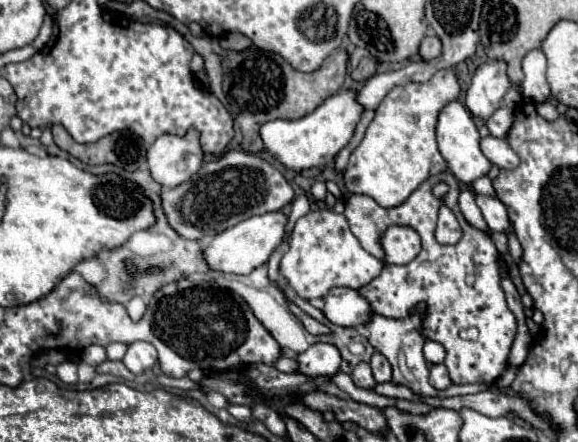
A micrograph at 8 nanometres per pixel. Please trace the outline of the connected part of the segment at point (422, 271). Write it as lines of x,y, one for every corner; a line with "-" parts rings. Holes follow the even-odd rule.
442,171
430,179
426,179
402,205
384,209
368,195
350,195
344,201
344,217
350,223
352,233
360,241
360,245
374,255
376,259
384,259
384,251
378,243
378,237
384,233
388,225
410,225
418,231
422,239
422,251
414,261
408,265
384,265
382,273
372,279
368,285
360,287
358,293
370,303
372,311
390,317
390,319
404,319
410,317
420,303
426,305
422,313
422,335
430,341
444,345
446,359
444,365
448,367
450,379
456,385
464,383
486,383
492,385
500,373
506,369
506,357
510,353
512,341
516,337
516,317
508,309
504,293
500,291
500,273
498,273
498,259
500,253
496,251
488,233
472,227
458,209
458,191
460,183
450,171
-
438,181
446,181
450,191
440,201
432,195
432,185
-
440,205
446,205
456,215
462,227
462,239
456,245
440,245
434,237
436,219
-
476,329
478,335
462,337
462,331

